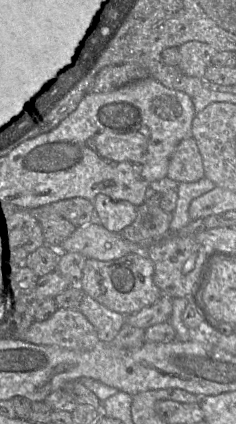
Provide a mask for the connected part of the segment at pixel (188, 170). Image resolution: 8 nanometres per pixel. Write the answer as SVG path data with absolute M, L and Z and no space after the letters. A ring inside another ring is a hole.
M193 137L177 145L169 161L167 177L178 183L196 182L205 177L202 156Z

